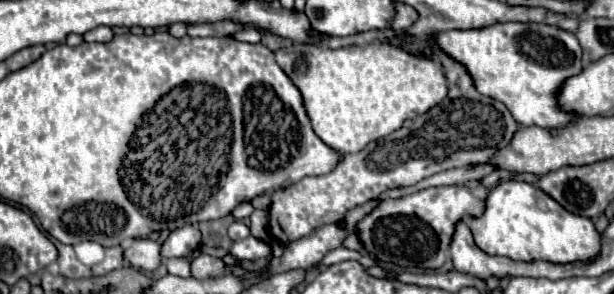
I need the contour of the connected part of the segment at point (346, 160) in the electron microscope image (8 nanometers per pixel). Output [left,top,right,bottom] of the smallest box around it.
[268,51,520,245]

